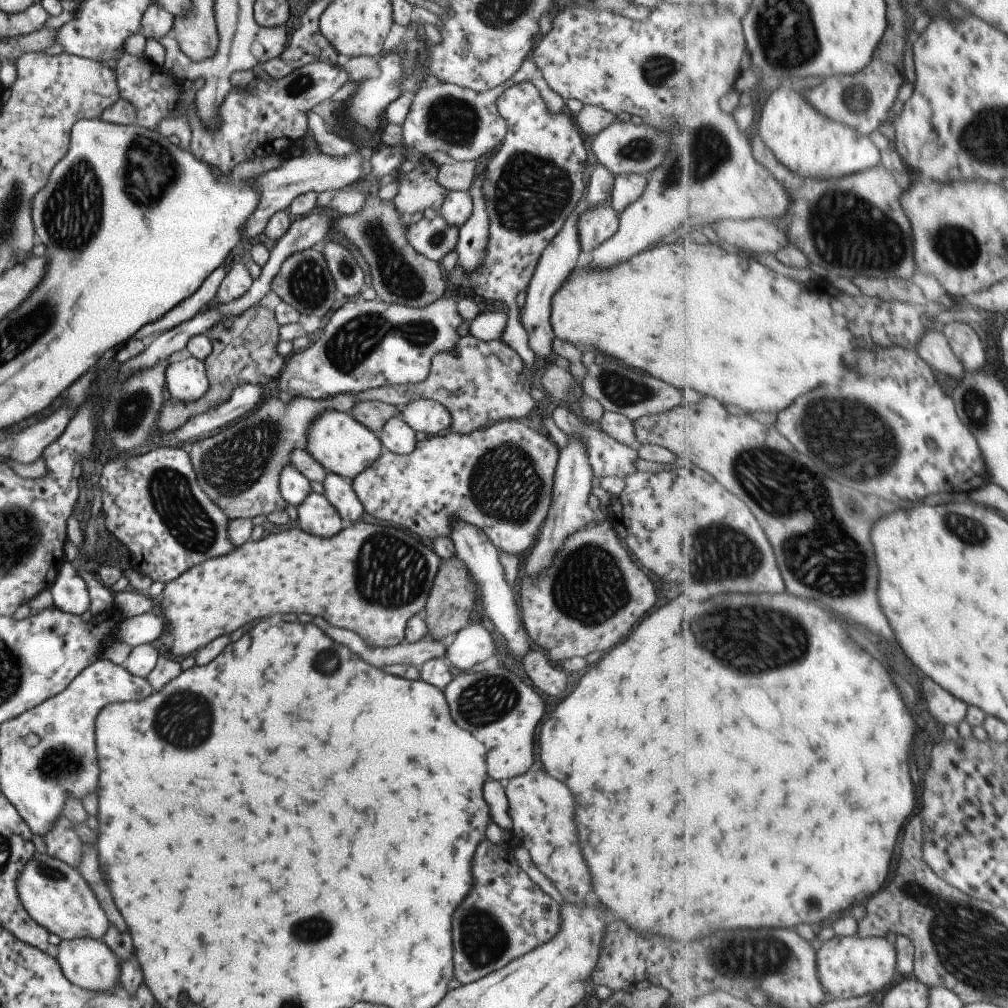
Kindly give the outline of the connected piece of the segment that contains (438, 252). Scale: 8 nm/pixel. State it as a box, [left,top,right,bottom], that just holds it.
[404,214,458,263]

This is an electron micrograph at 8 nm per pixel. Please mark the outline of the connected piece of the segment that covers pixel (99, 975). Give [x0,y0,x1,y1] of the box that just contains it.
[52,937,119,993]

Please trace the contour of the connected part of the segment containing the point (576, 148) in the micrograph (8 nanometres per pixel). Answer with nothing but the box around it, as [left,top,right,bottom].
[465,81,587,368]

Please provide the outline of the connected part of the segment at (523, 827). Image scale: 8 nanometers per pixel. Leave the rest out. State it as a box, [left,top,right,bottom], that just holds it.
[503,770,591,904]

